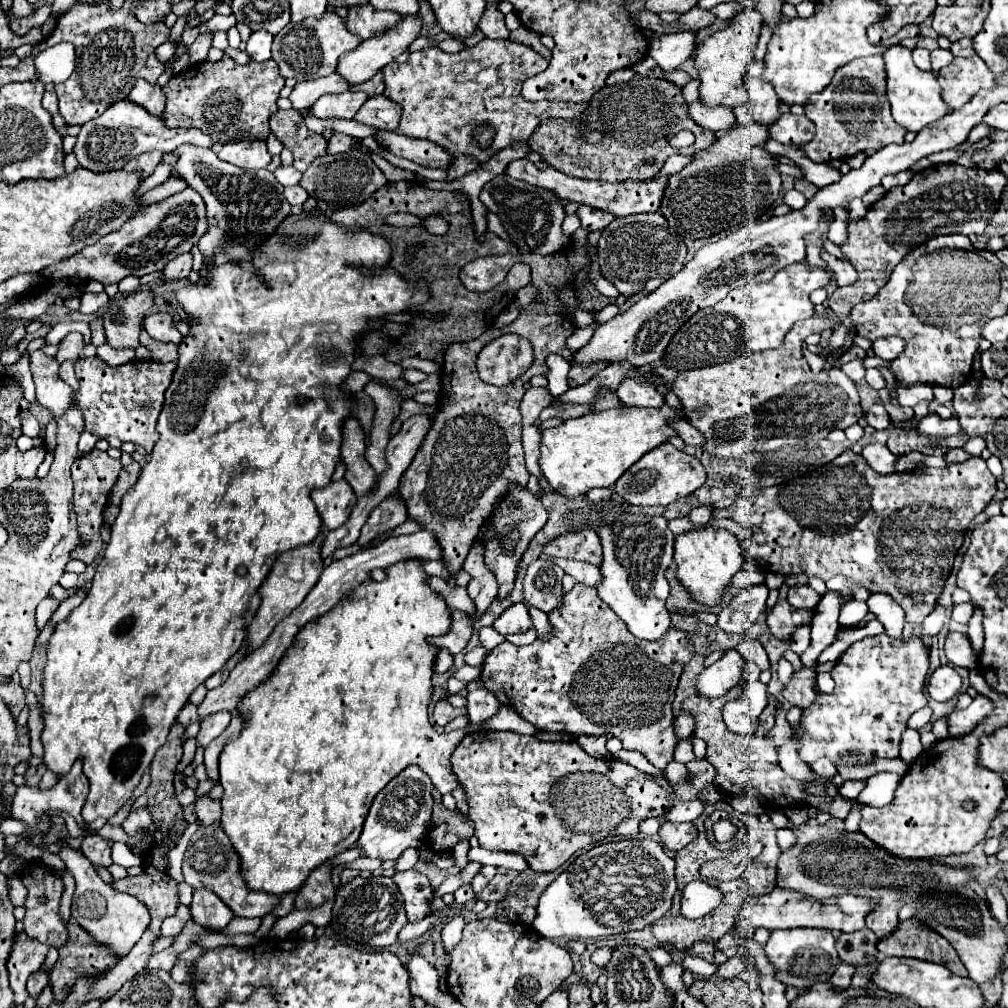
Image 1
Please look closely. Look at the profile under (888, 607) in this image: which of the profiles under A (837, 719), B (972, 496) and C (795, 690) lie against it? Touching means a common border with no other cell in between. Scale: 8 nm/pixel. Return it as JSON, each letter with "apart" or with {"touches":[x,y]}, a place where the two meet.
{"A":{"touches":[892,636]},"B":{"touches":[894,599]},"C":"apart"}

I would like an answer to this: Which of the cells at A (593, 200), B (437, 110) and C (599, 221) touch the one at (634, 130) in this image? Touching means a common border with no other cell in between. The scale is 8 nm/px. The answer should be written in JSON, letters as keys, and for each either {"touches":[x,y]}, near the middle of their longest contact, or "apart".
{"A":{"touches":[594,179]},"B":{"touches":[550,118]},"C":"apart"}

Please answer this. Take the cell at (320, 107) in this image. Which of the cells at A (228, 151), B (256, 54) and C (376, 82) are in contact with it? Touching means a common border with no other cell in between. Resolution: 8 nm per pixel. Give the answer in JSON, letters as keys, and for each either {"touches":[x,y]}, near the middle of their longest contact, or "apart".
{"A":"apart","B":"apart","C":{"touches":[363,91]}}

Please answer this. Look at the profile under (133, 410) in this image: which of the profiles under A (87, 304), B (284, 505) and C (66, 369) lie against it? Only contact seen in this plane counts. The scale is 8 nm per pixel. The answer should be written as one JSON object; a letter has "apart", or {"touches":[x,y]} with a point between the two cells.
{"A":"apart","B":{"touches":[162,404]},"C":{"touches":[76,376]}}

